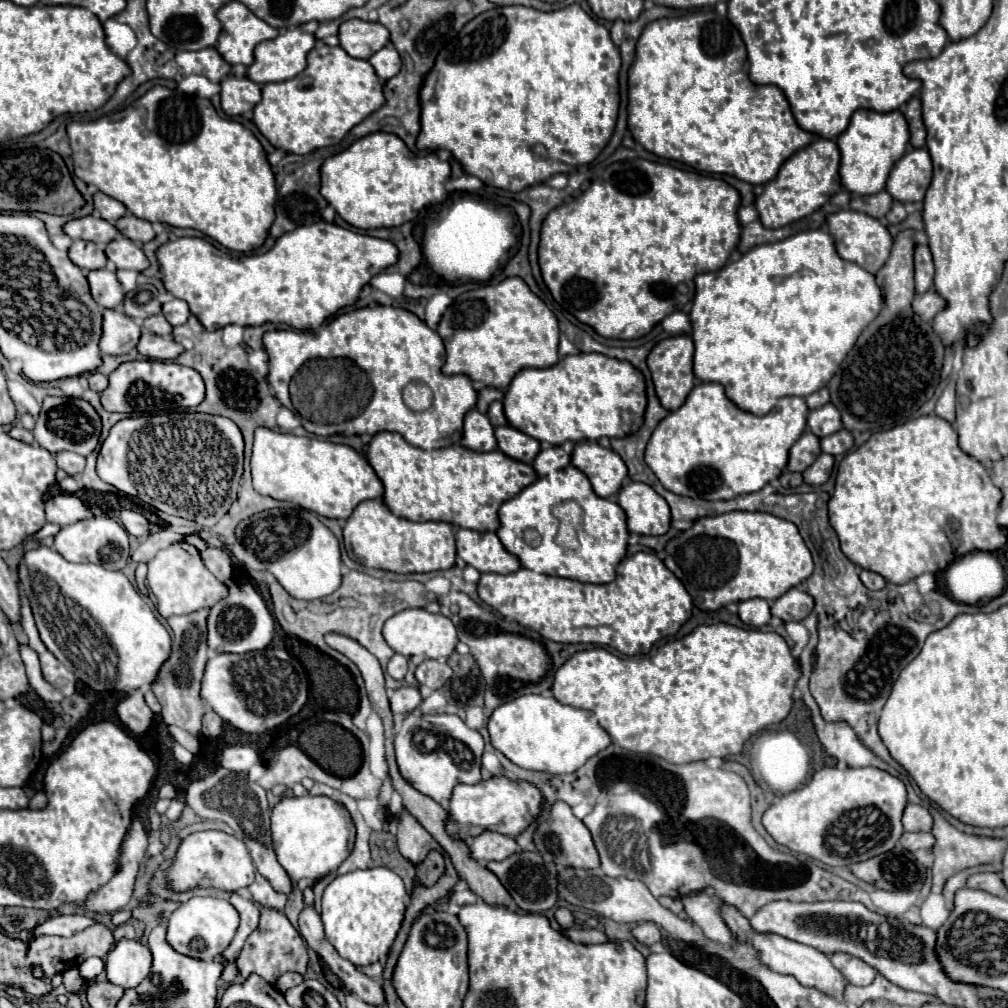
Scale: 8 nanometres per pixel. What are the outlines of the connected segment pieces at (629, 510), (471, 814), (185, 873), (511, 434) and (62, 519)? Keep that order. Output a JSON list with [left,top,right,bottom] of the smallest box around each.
[[618,482,670,536],[446,778,542,840],[168,830,256,892],[496,426,542,464],[46,494,92,526]]

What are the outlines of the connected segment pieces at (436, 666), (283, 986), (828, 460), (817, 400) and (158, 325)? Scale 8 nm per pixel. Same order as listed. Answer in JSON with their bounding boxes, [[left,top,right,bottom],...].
[[416,660,452,690],[276,972,304,992],[804,454,834,486],[806,387,830,410],[142,314,172,336]]

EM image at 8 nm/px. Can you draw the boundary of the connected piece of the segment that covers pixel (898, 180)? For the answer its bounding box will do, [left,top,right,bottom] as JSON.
[886,148,932,202]

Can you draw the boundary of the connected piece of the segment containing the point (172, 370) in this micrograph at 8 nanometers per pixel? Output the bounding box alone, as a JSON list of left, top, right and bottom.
[102,360,204,416]

